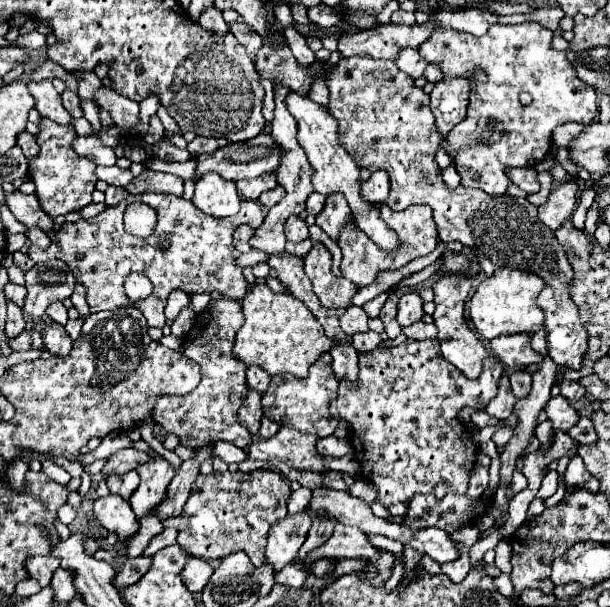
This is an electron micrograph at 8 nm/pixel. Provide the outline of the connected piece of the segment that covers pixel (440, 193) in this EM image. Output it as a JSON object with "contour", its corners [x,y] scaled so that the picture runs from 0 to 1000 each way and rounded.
{"contour":[[[433,72],[420,86],[420,119],[443,132],[446,138],[462,138],[479,145],[479,152],[492,157],[505,157],[511,137],[518,125],[531,125],[534,142],[541,148],[541,171],[538,181],[544,191],[554,194],[554,221],[557,221],[557,237],[564,237],[567,250],[584,264],[587,277],[603,277],[607,283],[616,280],[633,280],[639,293],[639,320],[633,336],[643,346],[666,346],[669,339],[679,336],[702,336],[711,349],[711,366],[718,372],[718,389],[725,399],[757,399],[761,405],[774,409],[784,422],[787,442],[797,455],[807,455],[813,442],[846,442],[846,445],[862,445],[875,448],[892,461],[892,488],[882,488],[882,507],[892,514],[892,540],[895,540],[895,563],[898,563],[898,586],[915,600],[928,603],[934,610],[951,610],[954,590],[964,573],[964,550],[957,547],[957,537],[951,534],[948,507],[928,484],[928,478],[938,468],[938,442],[931,435],[931,425],[925,422],[918,399],[911,395],[908,382],[895,376],[885,359],[882,359],[882,343],[869,336],[862,326],[843,326],[833,320],[820,323],[800,323],[797,316],[777,313],[777,310],[734,310],[725,300],[721,277],[711,267],[711,254],[718,247],[721,234],[721,217],[715,217],[715,194],[708,191],[705,181],[705,165],[702,155],[692,152],[692,145],[679,142],[679,132],[669,132],[649,105],[639,99],[610,99],[603,92],[593,96],[577,96],[577,99],[554,99],[548,109],[528,105],[528,102],[511,102],[508,109],[492,109],[485,96],[479,92],[472,76],[439,76]]]}

